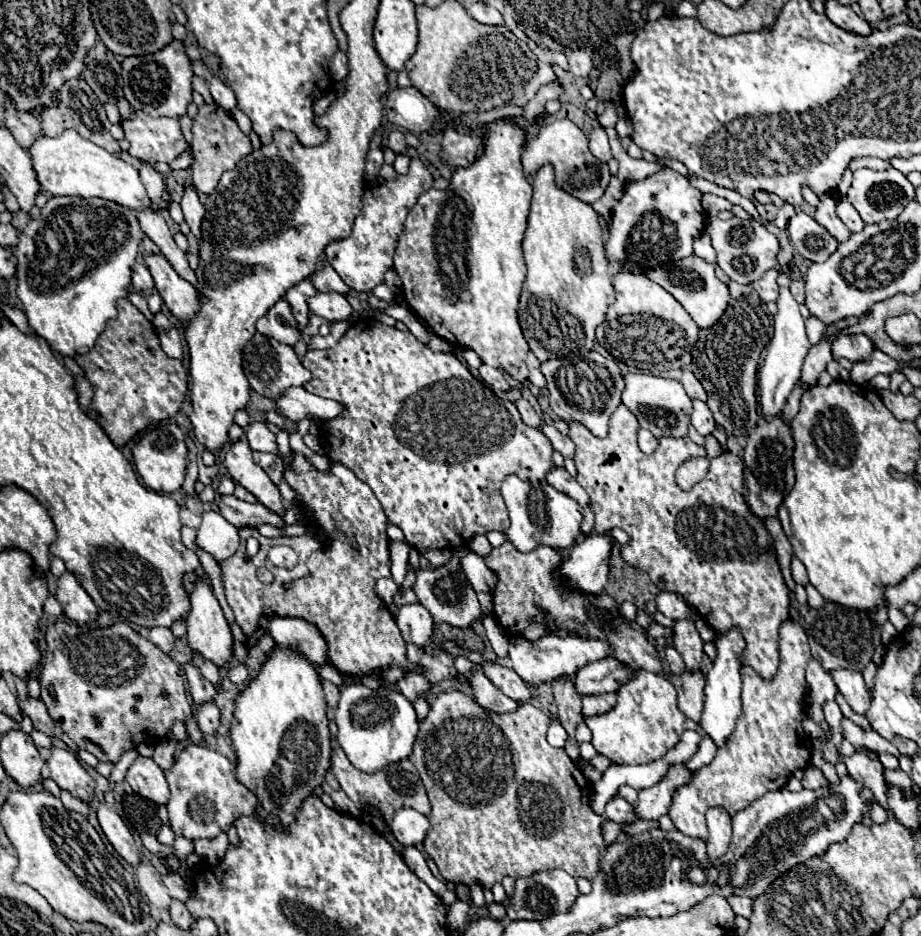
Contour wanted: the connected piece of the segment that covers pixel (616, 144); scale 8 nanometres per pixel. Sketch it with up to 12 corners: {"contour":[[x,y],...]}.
{"contour":[[605,128],[621,182],[643,180],[665,164],[635,160],[623,148],[615,128]]}

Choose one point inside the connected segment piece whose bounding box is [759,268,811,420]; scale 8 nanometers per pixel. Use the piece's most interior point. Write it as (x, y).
(785, 354)

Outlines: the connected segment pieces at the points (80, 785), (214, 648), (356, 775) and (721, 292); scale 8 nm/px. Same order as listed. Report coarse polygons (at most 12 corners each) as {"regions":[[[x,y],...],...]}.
{"regions":[[[51,748],[47,766],[61,790],[93,800],[95,780],[71,750]],[[199,580],[191,594],[187,642],[215,666],[233,658],[217,598]],[[331,756],[343,792],[371,816],[391,822],[401,808],[431,814],[411,760],[377,774]],[[695,254],[645,274],[711,328],[729,288]]]}

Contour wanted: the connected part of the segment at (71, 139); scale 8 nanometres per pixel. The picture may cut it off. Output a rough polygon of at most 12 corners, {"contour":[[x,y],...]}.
{"contour":[[65,130],[29,150],[43,190],[151,206],[131,164]]}

